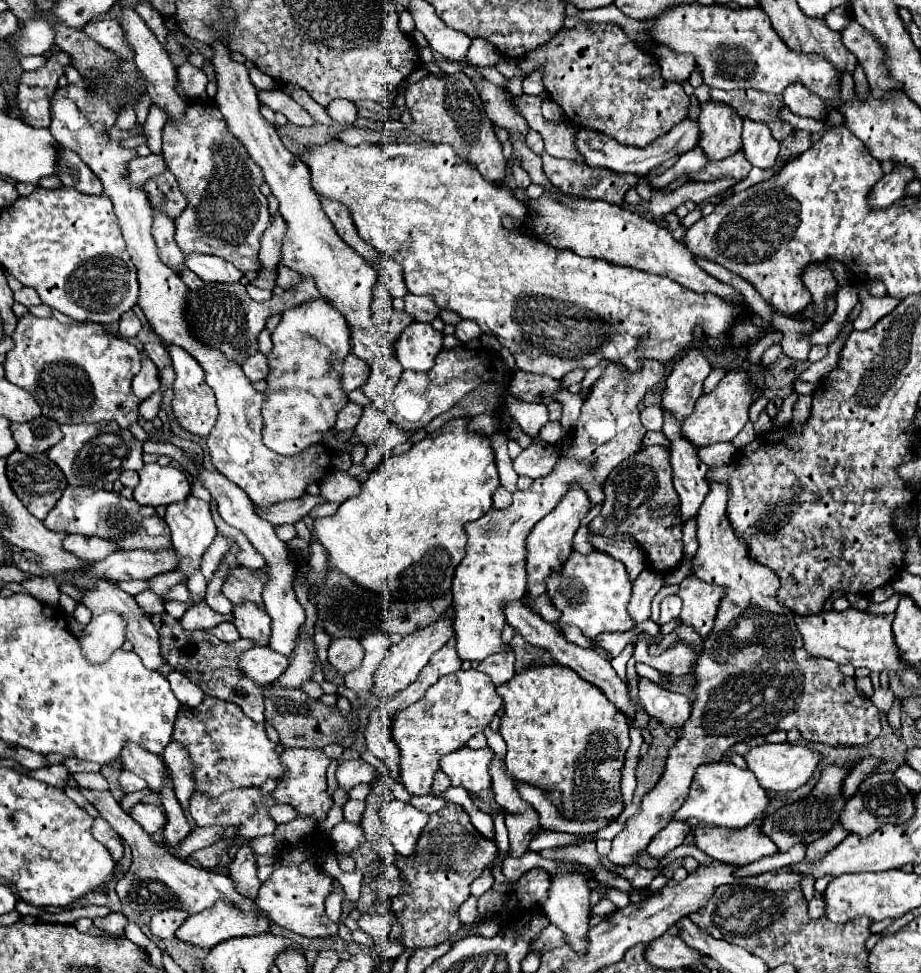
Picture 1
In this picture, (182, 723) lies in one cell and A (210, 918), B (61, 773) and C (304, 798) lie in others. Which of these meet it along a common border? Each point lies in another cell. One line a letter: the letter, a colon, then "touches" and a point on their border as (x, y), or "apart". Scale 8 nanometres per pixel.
A: apart
B: apart
C: touches (282, 766)

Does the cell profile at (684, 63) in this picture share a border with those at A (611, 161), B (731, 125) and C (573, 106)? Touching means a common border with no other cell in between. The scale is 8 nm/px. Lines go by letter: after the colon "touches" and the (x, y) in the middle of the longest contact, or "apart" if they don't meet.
A: apart
B: apart
C: touches (660, 73)

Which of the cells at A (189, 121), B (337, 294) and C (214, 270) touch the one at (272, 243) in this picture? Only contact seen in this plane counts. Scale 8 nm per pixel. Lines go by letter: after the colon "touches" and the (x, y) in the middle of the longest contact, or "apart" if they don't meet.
A: touches (260, 244)
B: touches (283, 235)
C: apart

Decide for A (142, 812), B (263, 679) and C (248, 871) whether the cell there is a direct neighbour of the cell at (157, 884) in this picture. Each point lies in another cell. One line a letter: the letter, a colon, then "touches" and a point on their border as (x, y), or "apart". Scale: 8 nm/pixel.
A: touches (139, 825)
B: apart
C: touches (237, 890)

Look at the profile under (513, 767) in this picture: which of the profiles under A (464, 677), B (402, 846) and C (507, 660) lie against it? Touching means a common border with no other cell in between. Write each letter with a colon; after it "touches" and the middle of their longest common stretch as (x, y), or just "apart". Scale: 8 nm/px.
A: touches (499, 695)
B: apart
C: touches (506, 681)

